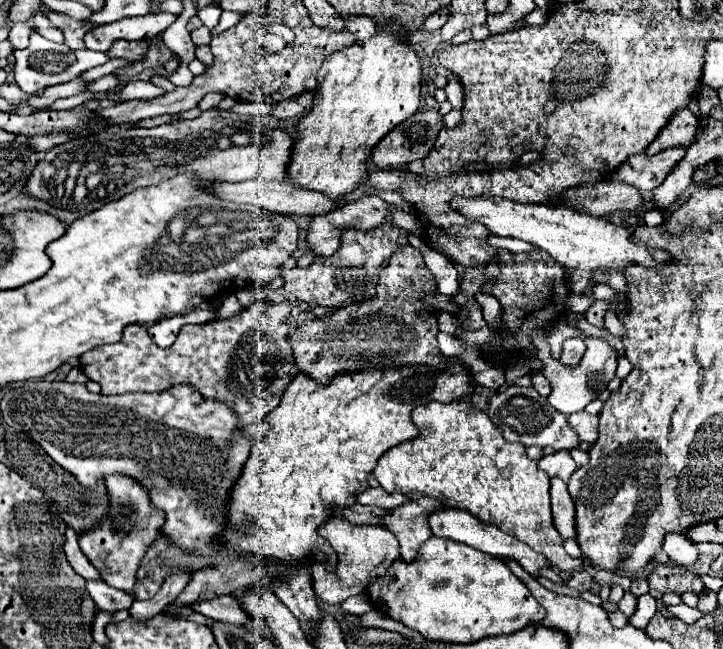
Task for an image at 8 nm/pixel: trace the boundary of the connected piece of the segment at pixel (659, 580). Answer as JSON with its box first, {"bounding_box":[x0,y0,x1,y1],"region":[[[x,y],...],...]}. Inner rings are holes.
{"bounding_box":[648,564,704,600],"region":[[[658,564],[648,574],[648,584],[650,584],[650,594],[656,600],[662,600],[664,594],[668,594],[668,592],[674,592],[674,594],[696,592],[696,594],[700,594],[704,590],[702,580],[694,572],[690,572],[688,568],[666,566],[666,564]]]}

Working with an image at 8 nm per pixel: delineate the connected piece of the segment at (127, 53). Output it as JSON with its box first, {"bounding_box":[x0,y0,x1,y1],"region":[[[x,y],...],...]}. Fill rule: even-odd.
{"bounding_box":[106,40,148,60],"region":[[[142,40],[142,42],[114,42],[114,46],[106,52],[110,58],[116,58],[116,56],[122,56],[126,60],[138,60],[146,54],[146,48],[148,44]]]}

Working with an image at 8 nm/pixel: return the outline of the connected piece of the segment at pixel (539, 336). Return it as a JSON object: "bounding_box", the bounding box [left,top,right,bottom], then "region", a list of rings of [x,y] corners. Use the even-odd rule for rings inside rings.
{"bounding_box":[532,330,616,414],"region":[[[543,330],[532,332],[532,343],[537,348],[537,357],[544,362],[542,366],[542,374],[548,378],[552,392],[548,396],[548,402],[562,414],[572,414],[572,412],[580,412],[584,410],[592,400],[596,400],[608,386],[608,382],[614,378],[616,374],[616,352],[608,342],[590,338],[586,340],[586,354],[582,358],[582,362],[578,366],[564,366],[558,360],[550,355],[550,346],[548,343],[548,335]]]}

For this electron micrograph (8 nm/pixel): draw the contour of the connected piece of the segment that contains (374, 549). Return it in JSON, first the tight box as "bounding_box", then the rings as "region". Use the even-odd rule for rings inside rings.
{"bounding_box":[312,516,400,604],"region":[[[332,516],[320,526],[320,536],[338,554],[338,562],[332,572],[326,570],[328,562],[324,562],[324,558],[316,558],[316,562],[312,562],[314,594],[324,604],[342,604],[346,598],[364,592],[368,584],[372,584],[376,578],[384,576],[388,572],[388,566],[392,566],[392,562],[396,562],[400,558],[396,536],[390,534],[382,526],[372,526],[372,524],[356,526],[344,518]]]}

